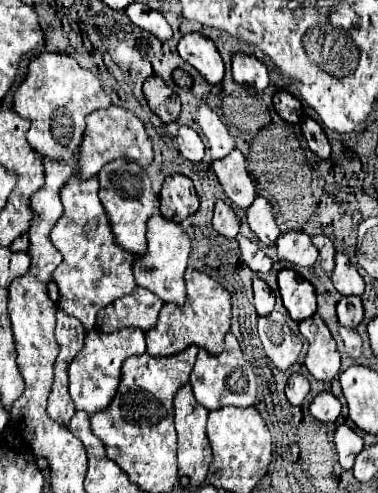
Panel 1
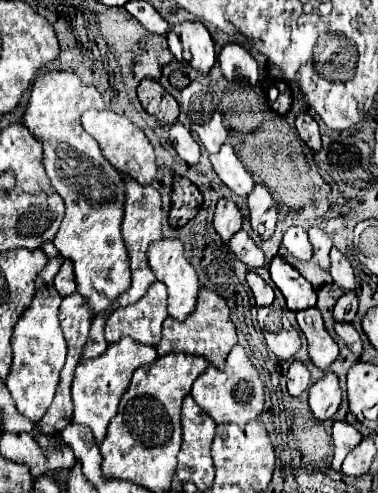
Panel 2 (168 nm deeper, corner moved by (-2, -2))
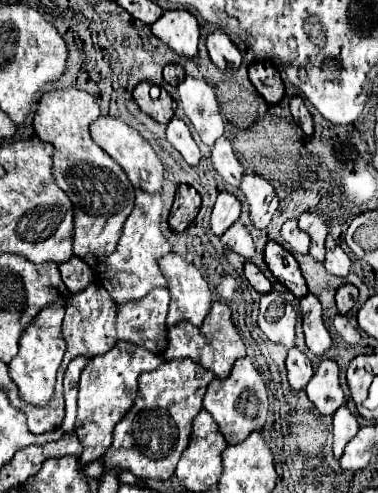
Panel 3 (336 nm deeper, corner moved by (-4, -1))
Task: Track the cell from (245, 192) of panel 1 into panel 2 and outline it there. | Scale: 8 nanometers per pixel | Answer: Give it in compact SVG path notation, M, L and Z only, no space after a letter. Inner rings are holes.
M223 144L219 154L211 156L211 164L215 174L221 178L221 182L229 186L239 198L247 198L255 188L255 180L245 170L231 144Z

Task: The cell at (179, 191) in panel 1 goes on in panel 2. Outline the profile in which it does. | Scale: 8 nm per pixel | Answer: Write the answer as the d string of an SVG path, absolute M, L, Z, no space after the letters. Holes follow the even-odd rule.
M187 178L175 180L173 192L171 192L169 224L173 228L185 226L191 218L195 218L201 204L203 204L203 196L201 196L201 192L197 190L197 186L193 182L189 182Z

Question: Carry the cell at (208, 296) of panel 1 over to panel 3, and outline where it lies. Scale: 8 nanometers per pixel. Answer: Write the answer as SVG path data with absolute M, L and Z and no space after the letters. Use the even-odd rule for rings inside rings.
M215 301L201 327L195 327L187 321L181 321L179 325L171 327L169 329L169 343L167 343L167 349L165 349L163 357L167 361L169 359L185 359L185 357L193 359L199 365L213 371L219 379L227 379L229 371L233 369L233 363L237 359L245 357L245 345L243 345L233 321L231 321L231 309L225 303Z

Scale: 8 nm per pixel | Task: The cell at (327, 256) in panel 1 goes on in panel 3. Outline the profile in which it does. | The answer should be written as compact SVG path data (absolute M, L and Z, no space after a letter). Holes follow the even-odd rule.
M303 213L299 217L299 229L311 237L309 255L317 261L325 259L325 237L327 237L327 223L315 213Z

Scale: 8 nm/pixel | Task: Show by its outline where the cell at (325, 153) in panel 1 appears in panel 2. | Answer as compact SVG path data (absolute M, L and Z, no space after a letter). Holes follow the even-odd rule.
M299 114L297 116L297 132L301 140L311 148L311 150L321 150L321 132L313 116L309 114Z

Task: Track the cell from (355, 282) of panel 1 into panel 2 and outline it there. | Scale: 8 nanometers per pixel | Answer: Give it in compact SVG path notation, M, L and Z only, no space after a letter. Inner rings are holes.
M337 248L331 250L331 268L329 268L329 272L331 272L335 284L339 284L345 290L355 290L355 286L357 286L355 272L353 272L349 260Z

